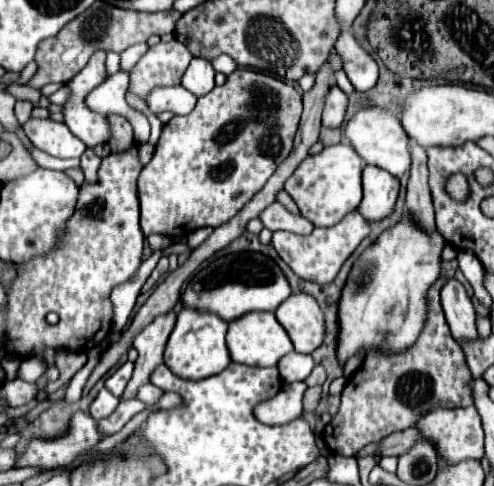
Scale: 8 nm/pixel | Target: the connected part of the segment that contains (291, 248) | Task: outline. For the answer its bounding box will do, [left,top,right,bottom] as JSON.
[272,211,370,285]

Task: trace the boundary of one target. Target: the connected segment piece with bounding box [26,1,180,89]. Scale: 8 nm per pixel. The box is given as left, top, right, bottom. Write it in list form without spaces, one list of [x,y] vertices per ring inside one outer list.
[[[96,1],[90,9],[86,9],[86,13],[78,15],[78,19],[72,19],[54,39],[46,39],[38,47],[38,53],[36,53],[38,71],[26,85],[40,89],[46,83],[68,83],[88,63],[94,51],[104,49],[104,51],[122,53],[130,45],[146,41],[150,35],[174,33],[178,19],[180,19],[180,13],[174,9],[166,13],[140,13],[140,11],[110,7],[102,1]]]

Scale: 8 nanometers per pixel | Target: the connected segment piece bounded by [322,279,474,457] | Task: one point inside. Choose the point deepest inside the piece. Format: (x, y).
(389, 393)

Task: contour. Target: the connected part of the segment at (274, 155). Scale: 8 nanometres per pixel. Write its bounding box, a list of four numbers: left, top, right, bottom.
[138,67,302,239]

